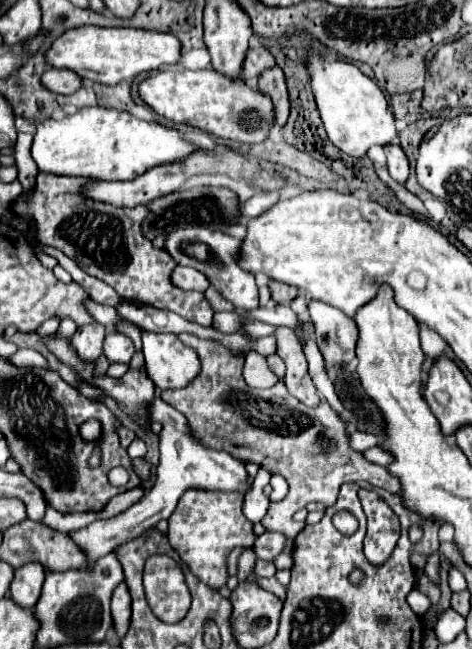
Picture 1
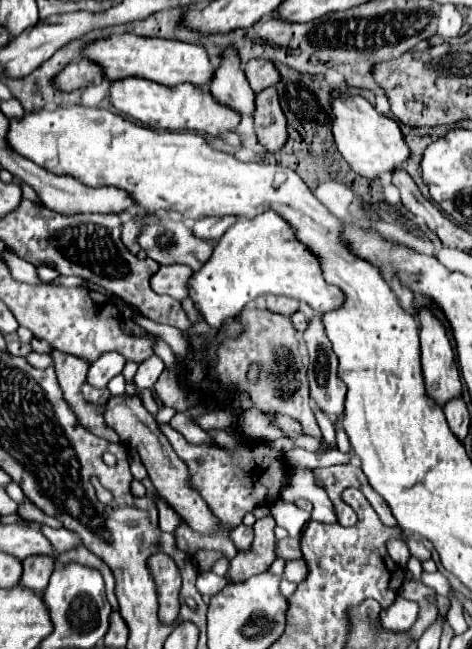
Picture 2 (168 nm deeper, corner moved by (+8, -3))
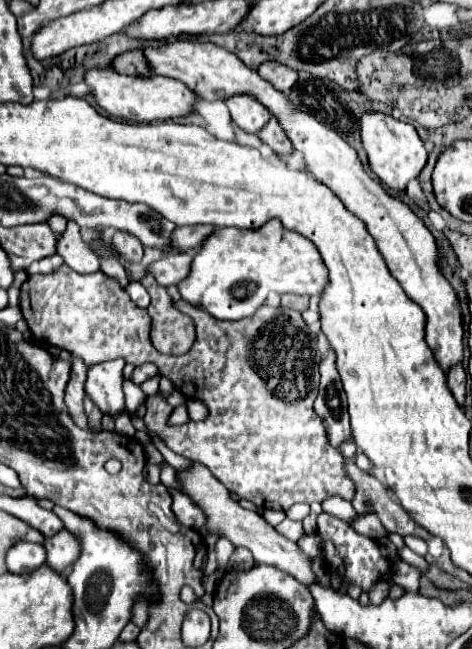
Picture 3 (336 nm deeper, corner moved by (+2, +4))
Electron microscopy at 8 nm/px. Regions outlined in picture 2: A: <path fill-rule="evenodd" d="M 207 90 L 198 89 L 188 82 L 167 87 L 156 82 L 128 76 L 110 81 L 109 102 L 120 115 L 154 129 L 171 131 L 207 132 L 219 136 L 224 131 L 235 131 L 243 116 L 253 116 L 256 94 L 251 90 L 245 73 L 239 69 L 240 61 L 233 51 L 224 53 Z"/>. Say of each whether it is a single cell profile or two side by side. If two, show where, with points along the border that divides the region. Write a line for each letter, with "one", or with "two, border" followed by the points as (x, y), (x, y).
A: two, border (206, 91), (223, 105), (240, 117)

